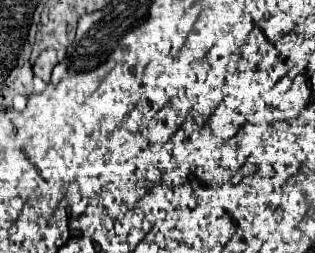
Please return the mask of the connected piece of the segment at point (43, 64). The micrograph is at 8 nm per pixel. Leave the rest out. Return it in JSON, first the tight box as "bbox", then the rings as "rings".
{"bbox":[32,49,58,81],"rings":[[[46,49],[46,51],[42,51],[42,53],[38,55],[38,59],[36,59],[36,63],[32,65],[34,75],[38,75],[42,81],[48,81],[48,79],[50,79],[50,73],[52,73],[52,69],[54,69],[56,63],[58,63],[58,59],[56,59],[56,49]]]}

